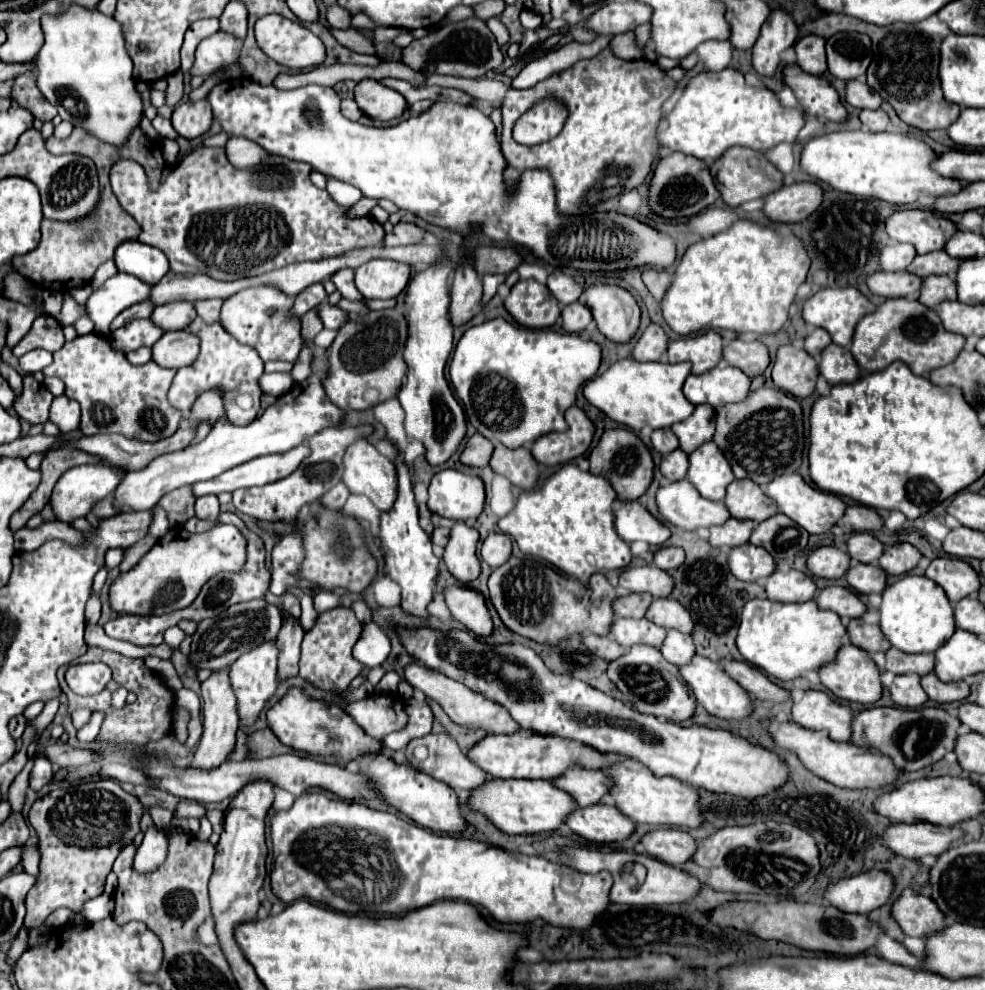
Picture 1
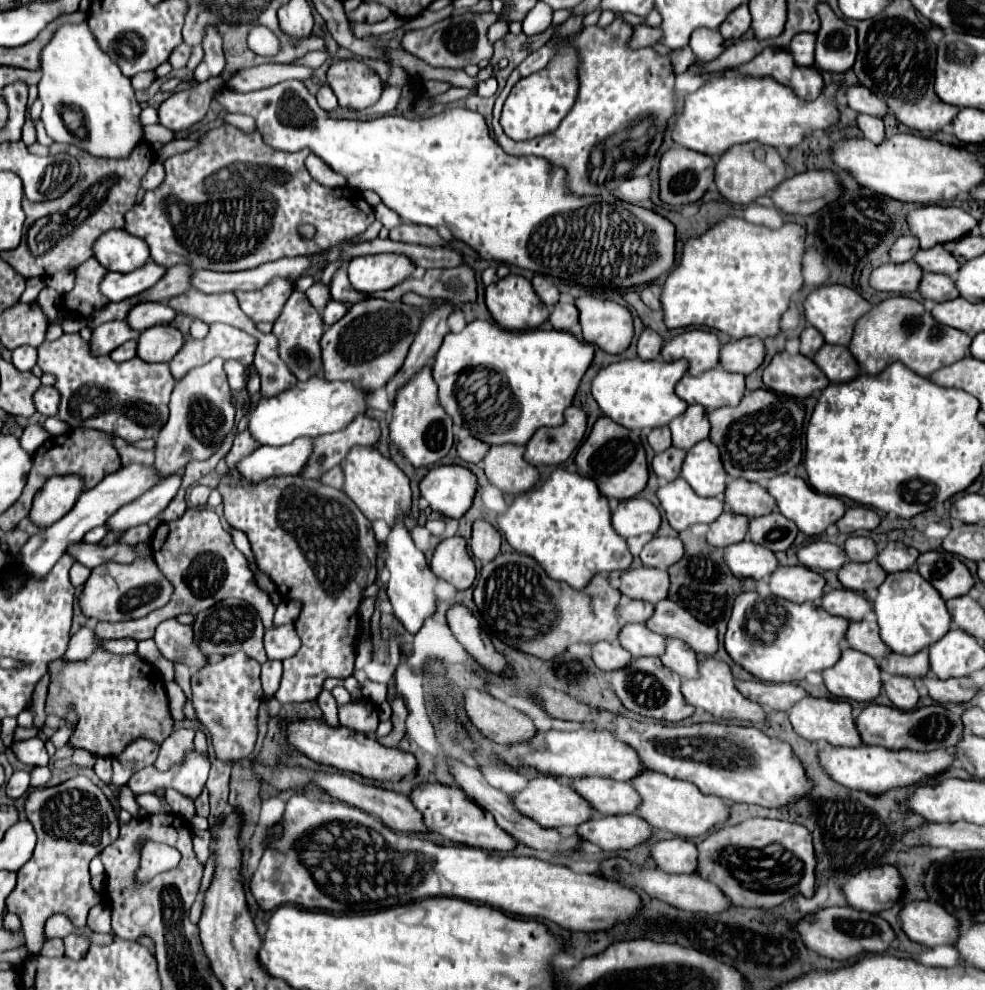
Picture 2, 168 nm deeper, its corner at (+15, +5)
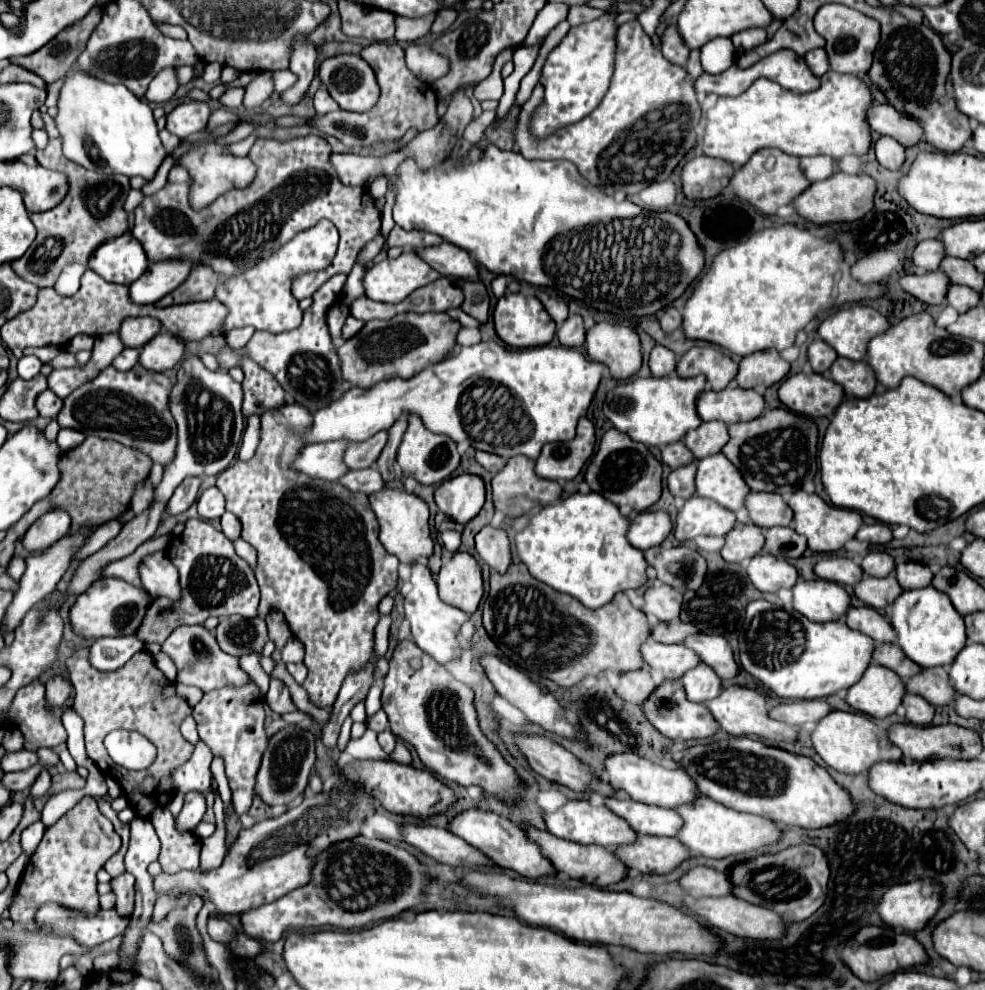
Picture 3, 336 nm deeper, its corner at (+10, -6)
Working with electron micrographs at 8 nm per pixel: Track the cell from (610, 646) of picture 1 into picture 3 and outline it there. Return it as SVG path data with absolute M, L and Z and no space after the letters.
M634 670L634 672L626 672L620 676L620 688L618 688L618 696L630 704L642 706L646 702L646 696L650 696L650 692L654 692L656 684L650 678L648 670Z

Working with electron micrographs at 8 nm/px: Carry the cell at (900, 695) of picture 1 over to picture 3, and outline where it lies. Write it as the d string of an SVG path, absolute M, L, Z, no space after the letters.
M906 694L904 696L904 708L906 708L906 718L910 724L928 726L934 718L934 706L930 702L926 702L922 696Z

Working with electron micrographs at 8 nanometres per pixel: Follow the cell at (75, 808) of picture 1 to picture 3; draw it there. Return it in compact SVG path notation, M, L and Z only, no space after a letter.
M84 796L68 814L64 814L54 826L46 828L42 842L36 852L30 856L30 862L24 868L22 880L16 888L14 902L10 904L10 918L14 924L34 930L34 914L40 904L54 900L68 908L82 912L96 912L98 892L96 892L96 874L120 850L120 836L112 826L104 824L104 818L98 810L98 804L92 796Z

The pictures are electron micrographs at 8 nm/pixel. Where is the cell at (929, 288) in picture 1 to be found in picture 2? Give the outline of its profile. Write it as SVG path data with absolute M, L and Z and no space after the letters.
M923 273L919 283L919 293L923 299L931 301L949 301L959 295L955 289L955 281L949 275L939 275L939 273Z

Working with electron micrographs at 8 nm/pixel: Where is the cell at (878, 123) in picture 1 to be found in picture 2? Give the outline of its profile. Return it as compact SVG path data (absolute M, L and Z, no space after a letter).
M857 115L857 127L859 127L861 133L863 133L869 141L873 141L873 143L879 143L881 139L885 139L885 129L883 129L881 117Z

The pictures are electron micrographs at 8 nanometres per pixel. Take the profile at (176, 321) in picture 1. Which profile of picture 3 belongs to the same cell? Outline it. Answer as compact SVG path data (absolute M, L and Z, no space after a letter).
M142 316L142 318L126 318L118 330L118 336L124 346L128 348L142 348L152 336L160 332L162 324L156 318Z

